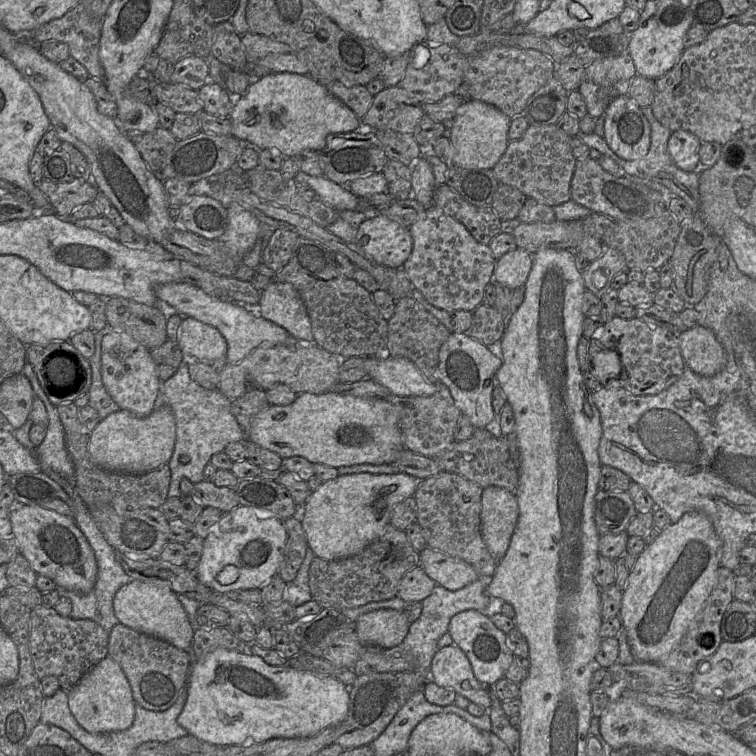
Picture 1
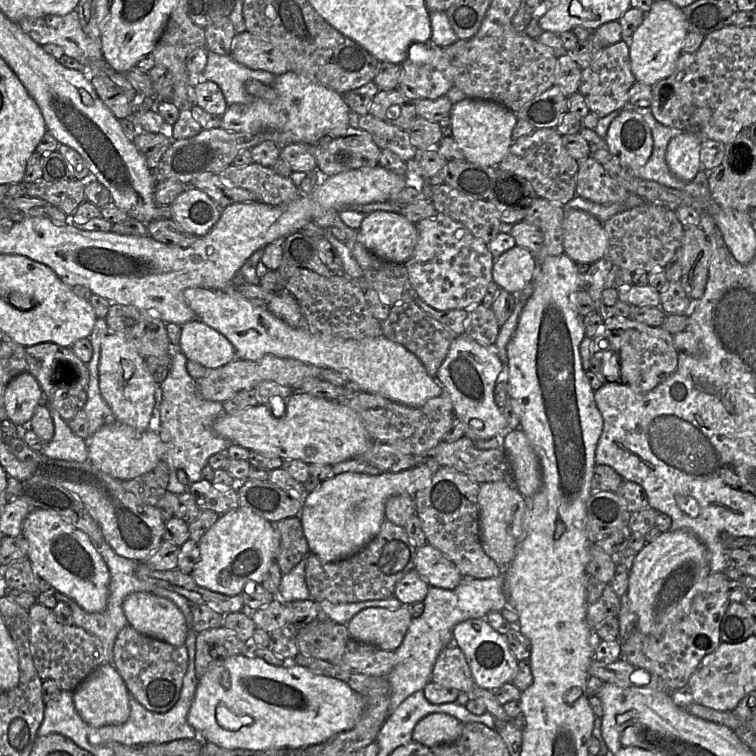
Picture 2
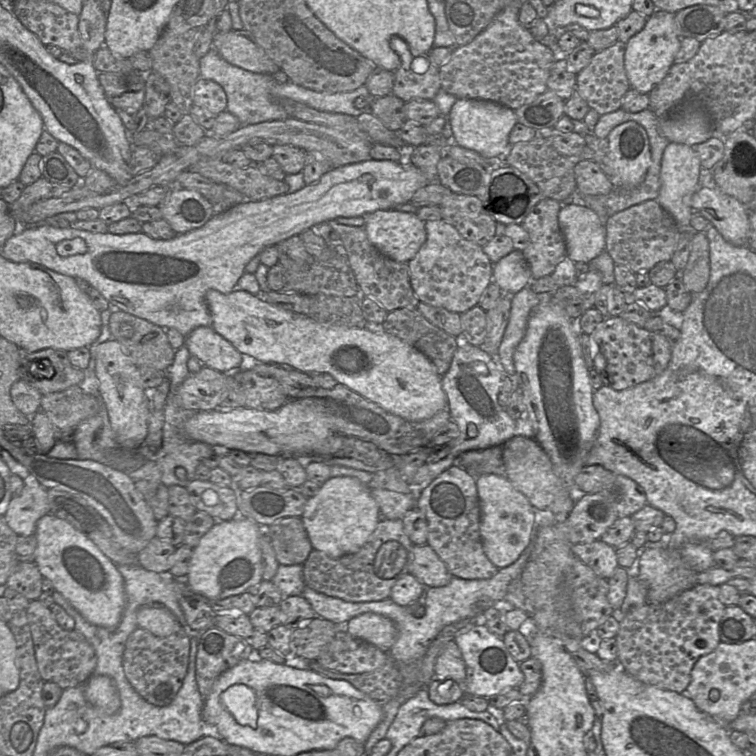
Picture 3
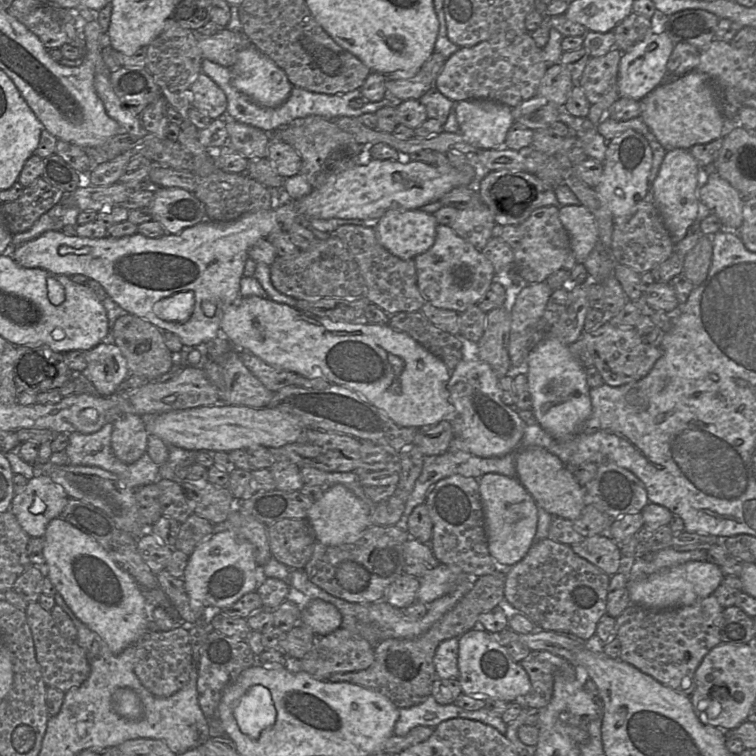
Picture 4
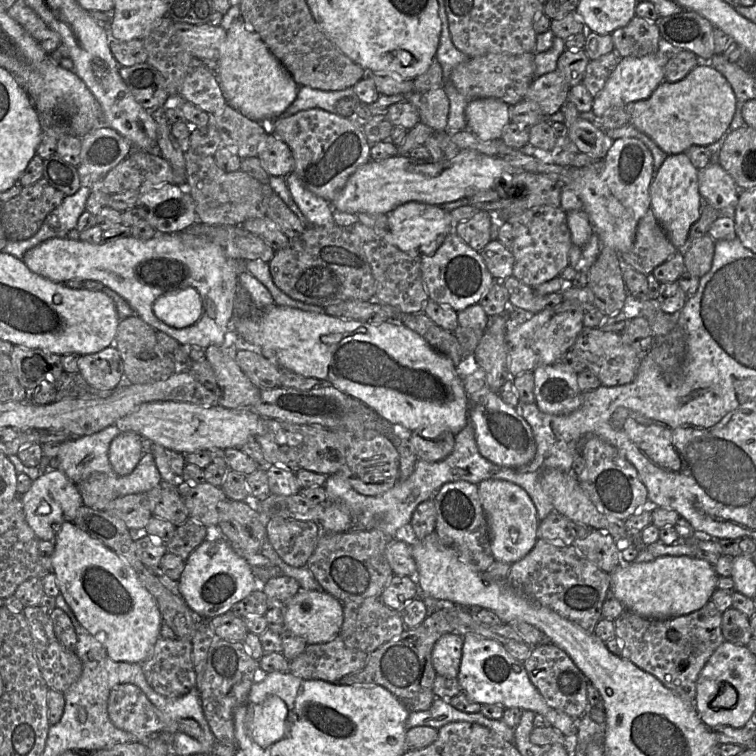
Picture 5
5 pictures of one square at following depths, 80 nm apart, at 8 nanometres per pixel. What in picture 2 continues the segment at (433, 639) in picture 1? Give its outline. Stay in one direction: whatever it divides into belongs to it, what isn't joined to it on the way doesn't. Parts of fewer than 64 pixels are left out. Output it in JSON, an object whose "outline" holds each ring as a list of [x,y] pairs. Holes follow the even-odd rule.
{"outline":[[[503,569],[499,576],[489,579],[463,577],[459,585],[453,589],[429,587],[424,599],[424,611],[418,618],[412,618],[408,631],[395,650],[396,665],[387,675],[389,682],[389,713],[418,690],[423,690],[432,679],[433,665],[447,647],[453,637],[453,628],[460,622],[482,618],[492,611],[501,612],[508,603],[504,592]]]}

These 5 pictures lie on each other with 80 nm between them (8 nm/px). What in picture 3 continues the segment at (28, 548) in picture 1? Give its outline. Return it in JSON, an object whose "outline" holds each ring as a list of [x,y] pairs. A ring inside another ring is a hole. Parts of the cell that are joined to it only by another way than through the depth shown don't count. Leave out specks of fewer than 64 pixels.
{"outline":[[[48,513],[37,521],[34,536],[37,540],[34,563],[41,575],[49,579],[54,588],[91,624],[105,628],[118,626],[126,606],[126,594],[117,565],[82,532],[52,514]]]}

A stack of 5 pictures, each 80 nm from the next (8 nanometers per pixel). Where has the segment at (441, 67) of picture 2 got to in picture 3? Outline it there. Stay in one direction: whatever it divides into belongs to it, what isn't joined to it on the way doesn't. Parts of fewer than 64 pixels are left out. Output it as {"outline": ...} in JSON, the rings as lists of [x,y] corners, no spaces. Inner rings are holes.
{"outline":[[[409,51],[400,56],[401,66],[394,71],[392,94],[404,102],[411,100],[432,100],[441,89],[439,68],[429,61],[427,70],[418,73],[413,70],[415,57]]]}

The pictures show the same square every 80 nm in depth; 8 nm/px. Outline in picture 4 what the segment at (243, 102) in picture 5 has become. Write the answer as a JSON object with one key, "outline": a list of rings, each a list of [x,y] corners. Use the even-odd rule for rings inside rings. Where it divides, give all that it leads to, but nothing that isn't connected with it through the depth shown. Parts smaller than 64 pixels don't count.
{"outline":[[[254,45],[240,50],[230,69],[232,85],[266,107],[284,103],[293,88],[285,71]]]}

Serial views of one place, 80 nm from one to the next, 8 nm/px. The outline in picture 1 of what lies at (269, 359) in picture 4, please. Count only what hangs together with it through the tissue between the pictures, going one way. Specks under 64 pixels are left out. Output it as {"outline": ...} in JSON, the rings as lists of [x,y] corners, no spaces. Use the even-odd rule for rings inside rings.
{"outline":[[[178,281],[161,284],[156,287],[155,294],[177,314],[195,318],[215,327],[227,341],[228,349],[224,360],[226,363],[239,363],[260,345],[285,344],[290,339],[284,328],[266,320],[249,309],[250,307],[212,297],[193,283]],[[377,357],[369,378],[397,396],[430,396],[437,390],[437,382],[427,381],[411,361],[401,357]]]}

